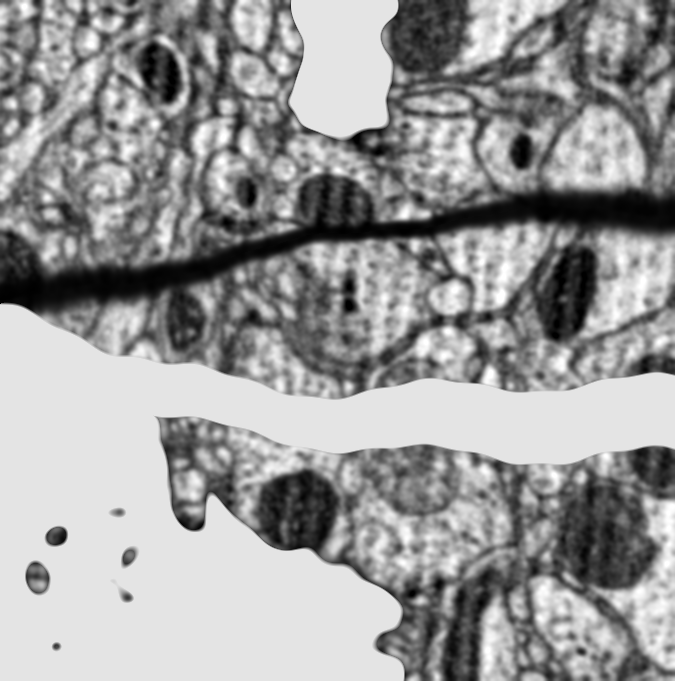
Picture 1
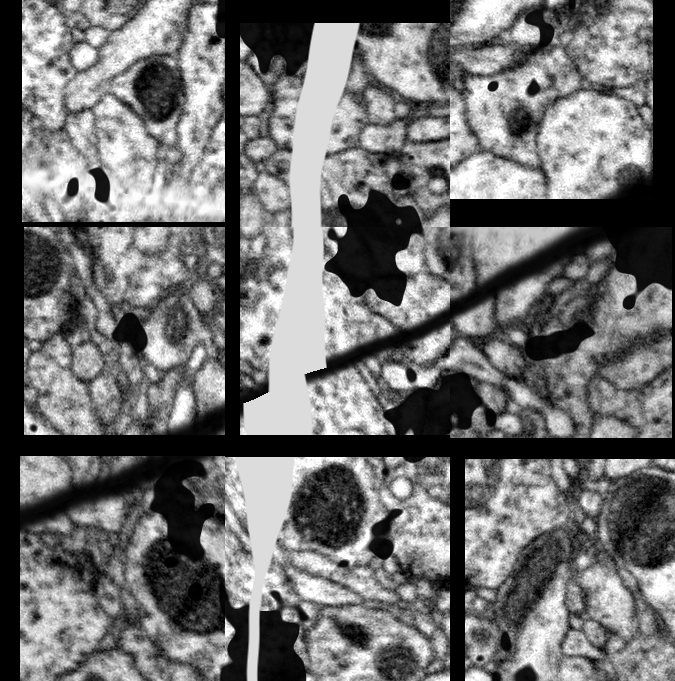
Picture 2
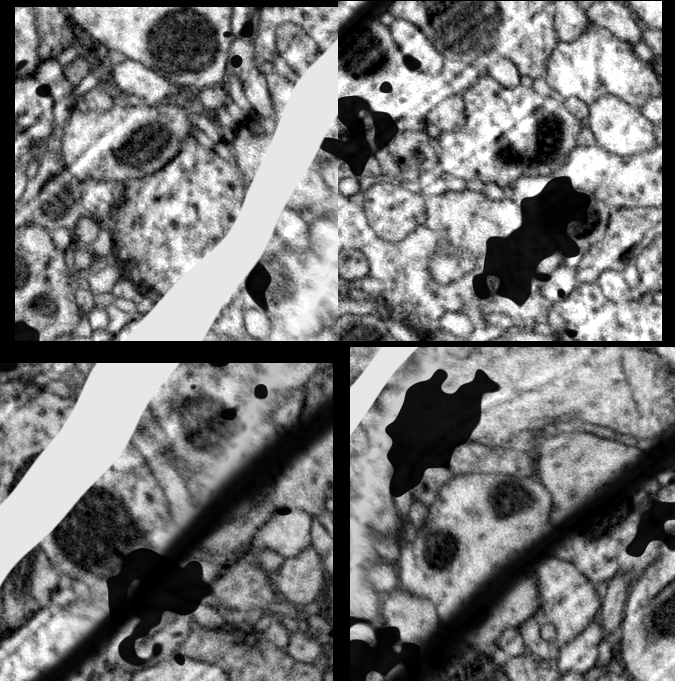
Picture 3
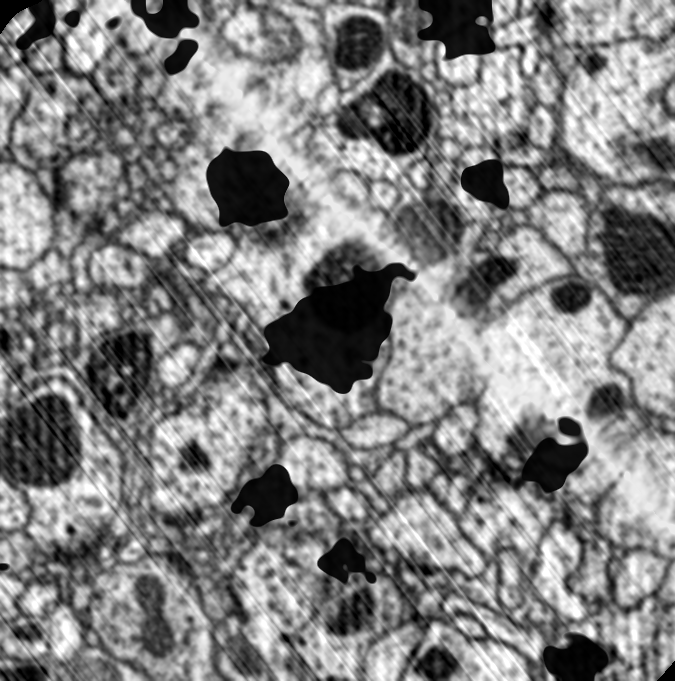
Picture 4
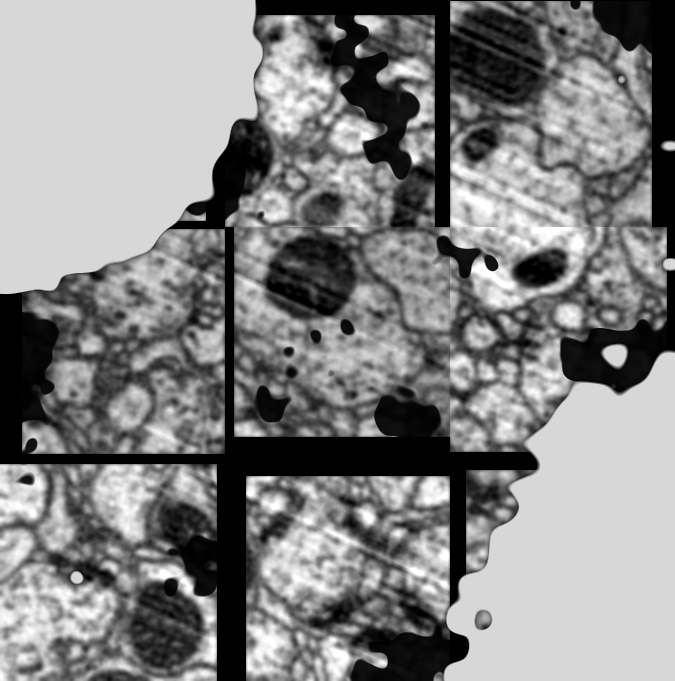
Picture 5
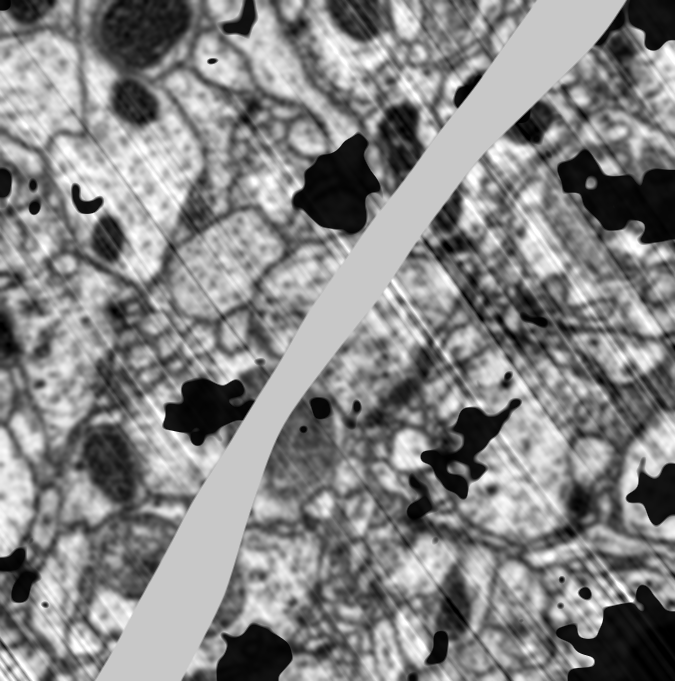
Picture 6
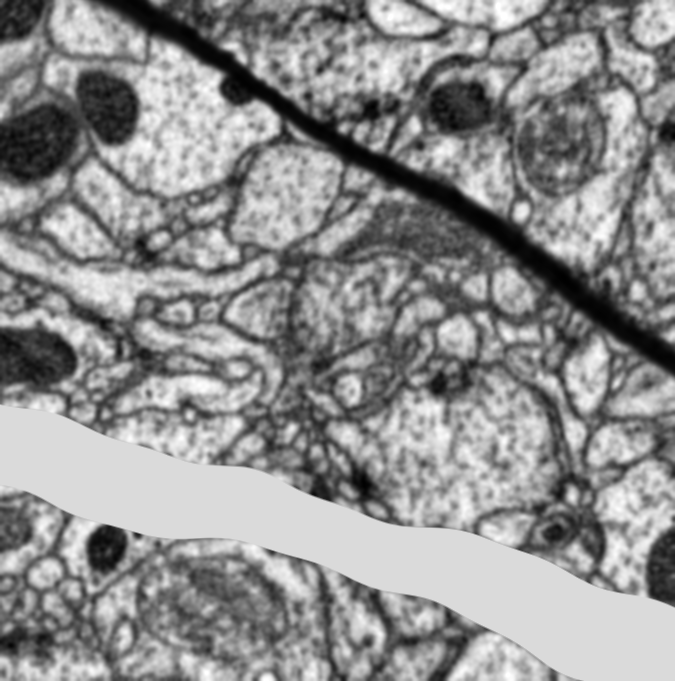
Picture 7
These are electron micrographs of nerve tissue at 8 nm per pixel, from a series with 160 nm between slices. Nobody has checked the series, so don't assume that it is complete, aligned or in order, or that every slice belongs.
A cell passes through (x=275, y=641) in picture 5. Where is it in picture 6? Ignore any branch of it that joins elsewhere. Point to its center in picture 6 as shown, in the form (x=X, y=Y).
(x=514, y=640)

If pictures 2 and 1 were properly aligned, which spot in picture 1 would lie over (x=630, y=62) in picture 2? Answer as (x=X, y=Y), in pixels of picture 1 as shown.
(x=633, y=52)

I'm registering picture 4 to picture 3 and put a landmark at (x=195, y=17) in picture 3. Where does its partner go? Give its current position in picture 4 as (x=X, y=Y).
(x=460, y=672)

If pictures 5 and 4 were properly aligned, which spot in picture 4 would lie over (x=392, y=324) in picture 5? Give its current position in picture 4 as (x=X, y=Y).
(x=378, y=377)

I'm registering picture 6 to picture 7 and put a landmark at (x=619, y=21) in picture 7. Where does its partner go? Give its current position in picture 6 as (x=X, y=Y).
(x=28, y=613)

